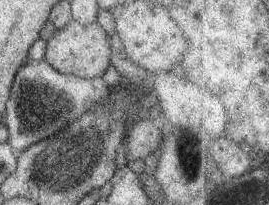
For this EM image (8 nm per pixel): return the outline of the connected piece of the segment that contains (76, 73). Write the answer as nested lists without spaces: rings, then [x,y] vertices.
[[[71,20],[63,29],[46,41],[46,53],[43,61],[46,61],[50,68],[63,75],[70,75],[76,78],[89,79],[102,76],[110,64],[109,39],[103,29],[94,24],[80,24]]]

